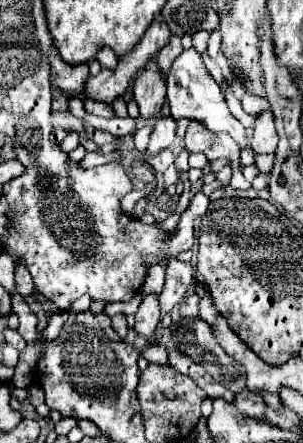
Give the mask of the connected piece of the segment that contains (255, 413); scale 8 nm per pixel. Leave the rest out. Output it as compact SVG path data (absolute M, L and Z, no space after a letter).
M240 392L240 394L236 394L234 404L242 414L246 414L250 418L256 418L256 420L264 420L264 400L258 394Z

